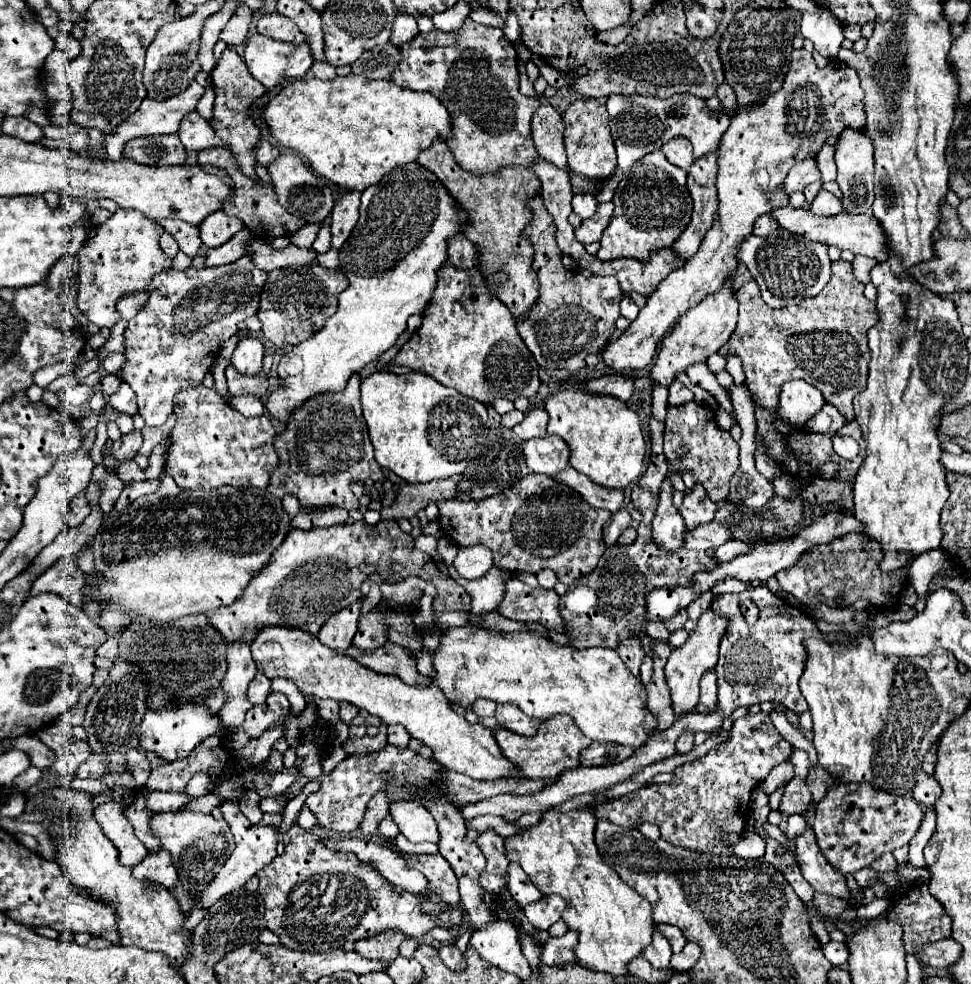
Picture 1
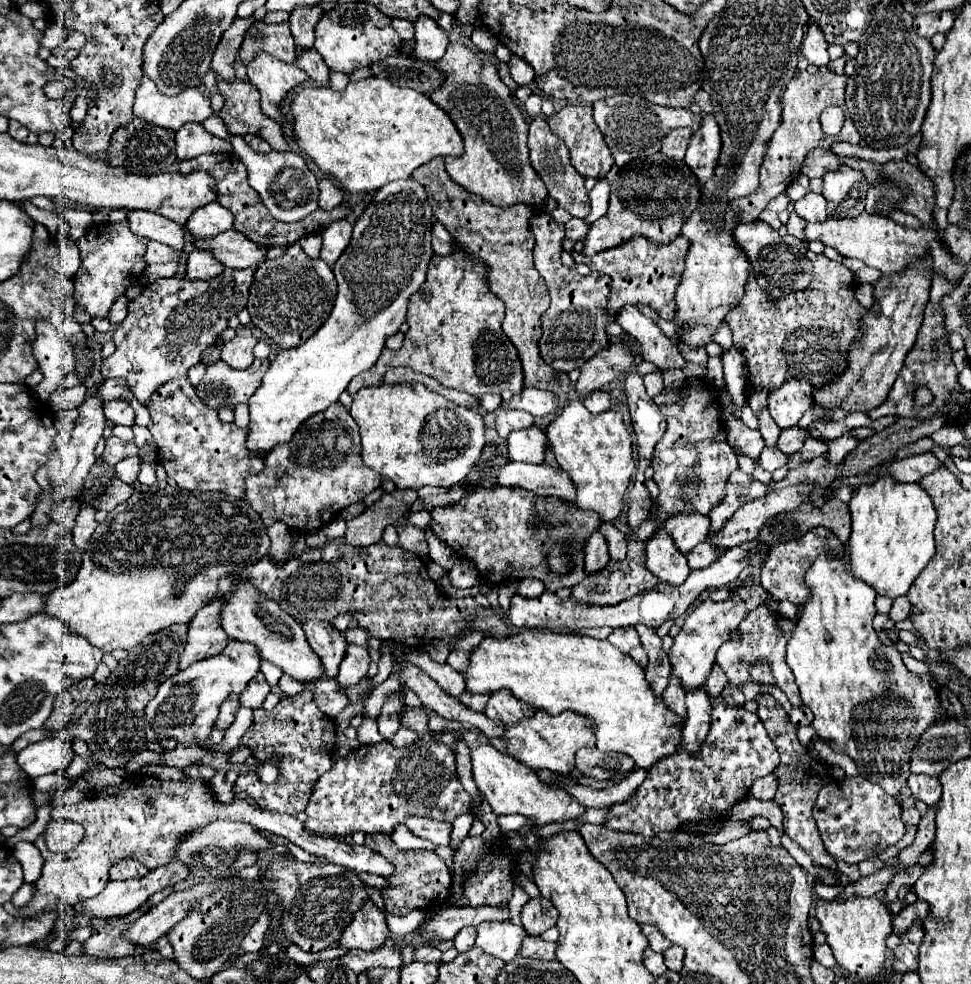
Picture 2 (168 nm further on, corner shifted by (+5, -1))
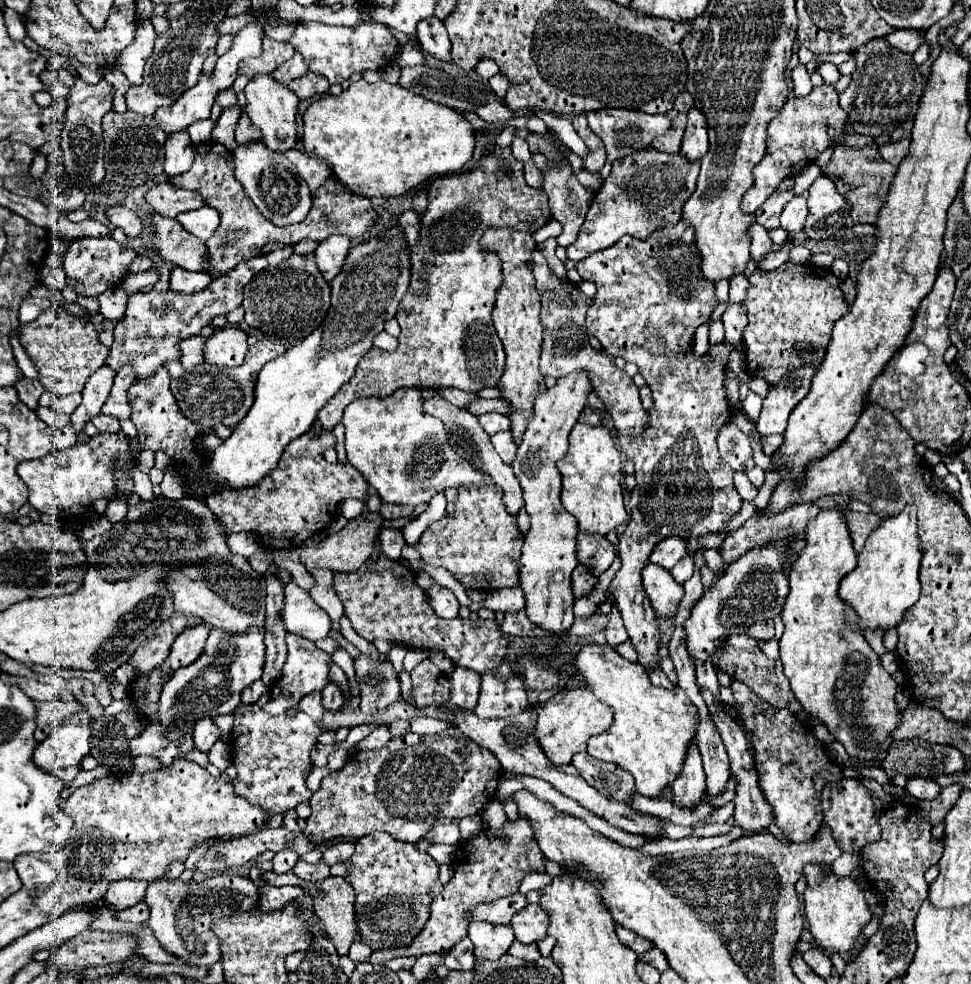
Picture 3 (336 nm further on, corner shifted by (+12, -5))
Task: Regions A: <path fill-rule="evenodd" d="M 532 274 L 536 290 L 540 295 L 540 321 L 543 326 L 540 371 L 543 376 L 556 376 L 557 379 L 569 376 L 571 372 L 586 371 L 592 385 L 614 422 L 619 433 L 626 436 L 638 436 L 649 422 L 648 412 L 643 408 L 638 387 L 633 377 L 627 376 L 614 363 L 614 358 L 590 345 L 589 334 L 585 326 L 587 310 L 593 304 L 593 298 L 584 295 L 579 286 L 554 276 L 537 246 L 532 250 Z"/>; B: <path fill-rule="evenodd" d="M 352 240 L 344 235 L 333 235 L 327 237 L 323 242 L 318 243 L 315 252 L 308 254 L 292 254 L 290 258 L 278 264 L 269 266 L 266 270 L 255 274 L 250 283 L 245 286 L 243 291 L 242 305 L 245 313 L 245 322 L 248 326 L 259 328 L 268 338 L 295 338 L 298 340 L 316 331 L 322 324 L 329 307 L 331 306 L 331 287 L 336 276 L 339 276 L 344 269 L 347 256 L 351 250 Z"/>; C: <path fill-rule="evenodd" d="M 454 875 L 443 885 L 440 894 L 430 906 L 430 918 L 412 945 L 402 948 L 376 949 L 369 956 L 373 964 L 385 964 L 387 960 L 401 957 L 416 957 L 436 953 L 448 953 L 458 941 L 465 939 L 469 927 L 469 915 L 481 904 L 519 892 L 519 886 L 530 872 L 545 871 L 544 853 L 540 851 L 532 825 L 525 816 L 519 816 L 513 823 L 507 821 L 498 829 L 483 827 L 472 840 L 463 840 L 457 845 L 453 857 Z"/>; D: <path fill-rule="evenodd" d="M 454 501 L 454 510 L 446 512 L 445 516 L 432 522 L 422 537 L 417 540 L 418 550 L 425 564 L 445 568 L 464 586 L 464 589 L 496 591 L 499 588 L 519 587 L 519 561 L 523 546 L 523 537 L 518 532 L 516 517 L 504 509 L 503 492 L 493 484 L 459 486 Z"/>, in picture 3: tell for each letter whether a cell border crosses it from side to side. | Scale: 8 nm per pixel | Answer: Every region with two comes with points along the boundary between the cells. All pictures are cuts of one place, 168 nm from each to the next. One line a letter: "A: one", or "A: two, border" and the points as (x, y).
A: one
B: two, border (315, 252), (315, 264), (329, 283)
C: one
D: one

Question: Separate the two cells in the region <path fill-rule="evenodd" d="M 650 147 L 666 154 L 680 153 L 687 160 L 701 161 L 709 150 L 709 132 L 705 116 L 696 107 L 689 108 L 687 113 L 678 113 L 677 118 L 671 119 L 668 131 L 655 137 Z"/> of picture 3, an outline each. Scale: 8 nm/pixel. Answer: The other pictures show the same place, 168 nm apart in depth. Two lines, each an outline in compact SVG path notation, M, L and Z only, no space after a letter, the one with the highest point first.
M696 107L688 109L687 126L682 137L680 155L687 160L701 161L709 150L709 132L705 116Z
M678 113L678 117L671 119L668 131L652 140L650 147L665 152L666 154L678 154L681 149L682 137L687 126L687 113Z

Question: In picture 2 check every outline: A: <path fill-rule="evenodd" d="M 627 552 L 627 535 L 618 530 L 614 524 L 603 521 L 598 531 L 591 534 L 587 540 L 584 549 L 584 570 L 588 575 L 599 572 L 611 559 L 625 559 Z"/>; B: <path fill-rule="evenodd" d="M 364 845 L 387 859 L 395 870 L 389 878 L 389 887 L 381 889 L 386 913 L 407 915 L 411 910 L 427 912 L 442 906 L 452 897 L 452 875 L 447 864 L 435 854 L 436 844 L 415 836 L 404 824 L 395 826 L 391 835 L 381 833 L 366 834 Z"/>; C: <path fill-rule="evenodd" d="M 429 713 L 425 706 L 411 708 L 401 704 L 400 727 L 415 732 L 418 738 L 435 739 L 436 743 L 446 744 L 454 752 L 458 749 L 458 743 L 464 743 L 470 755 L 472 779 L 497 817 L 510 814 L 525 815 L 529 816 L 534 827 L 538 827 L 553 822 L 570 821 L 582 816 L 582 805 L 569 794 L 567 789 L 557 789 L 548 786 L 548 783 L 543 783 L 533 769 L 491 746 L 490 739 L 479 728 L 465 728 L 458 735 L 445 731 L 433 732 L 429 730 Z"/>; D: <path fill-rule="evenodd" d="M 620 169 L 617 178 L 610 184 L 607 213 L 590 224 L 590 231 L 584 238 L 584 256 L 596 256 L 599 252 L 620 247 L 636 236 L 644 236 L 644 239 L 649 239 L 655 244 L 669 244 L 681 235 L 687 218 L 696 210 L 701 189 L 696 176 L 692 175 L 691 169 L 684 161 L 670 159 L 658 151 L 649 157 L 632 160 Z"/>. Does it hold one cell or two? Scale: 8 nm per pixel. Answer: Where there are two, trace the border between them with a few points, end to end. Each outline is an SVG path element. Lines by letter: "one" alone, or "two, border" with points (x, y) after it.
A: two, border (597, 531), (606, 539), (608, 554), (612, 558)
B: two, border (390, 835), (390, 839), (399, 848), (426, 848), (433, 851)
C: one
D: one

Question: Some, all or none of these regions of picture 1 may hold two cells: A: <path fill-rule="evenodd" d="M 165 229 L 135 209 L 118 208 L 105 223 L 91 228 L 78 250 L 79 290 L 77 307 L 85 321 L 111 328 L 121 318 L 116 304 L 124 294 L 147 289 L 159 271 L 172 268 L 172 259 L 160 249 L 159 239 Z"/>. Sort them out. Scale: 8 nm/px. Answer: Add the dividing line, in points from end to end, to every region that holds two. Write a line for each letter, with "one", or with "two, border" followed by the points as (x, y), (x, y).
A: one

